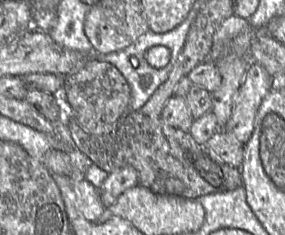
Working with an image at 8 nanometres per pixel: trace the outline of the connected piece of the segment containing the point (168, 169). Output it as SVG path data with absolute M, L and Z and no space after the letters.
M90 59L77 72L65 77L64 96L73 109L74 115L67 122L76 147L85 154L92 164L108 174L130 165L138 173L138 184L157 194L197 199L201 196L233 191L243 186L241 170L221 160L207 144L199 144L190 132L168 125L161 117L151 118L141 111L129 111L131 89L118 69L111 63Z

